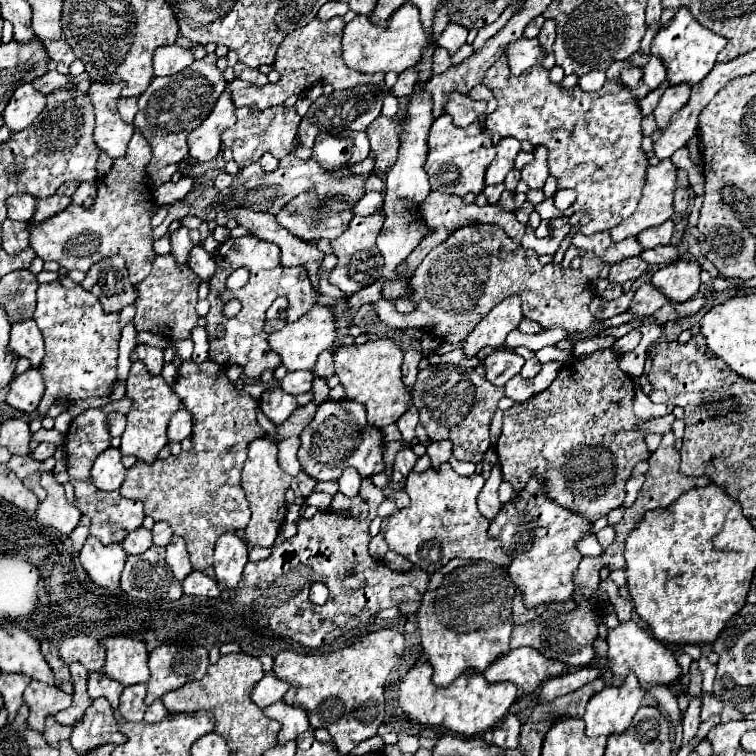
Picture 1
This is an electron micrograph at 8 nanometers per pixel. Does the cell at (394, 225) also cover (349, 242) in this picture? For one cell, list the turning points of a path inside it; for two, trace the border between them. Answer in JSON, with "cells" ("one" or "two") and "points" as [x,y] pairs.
{"cells":"two","points":[[381,280],[384,258],[378,247],[376,247],[376,239],[381,233],[385,221],[385,215],[382,211]]}

